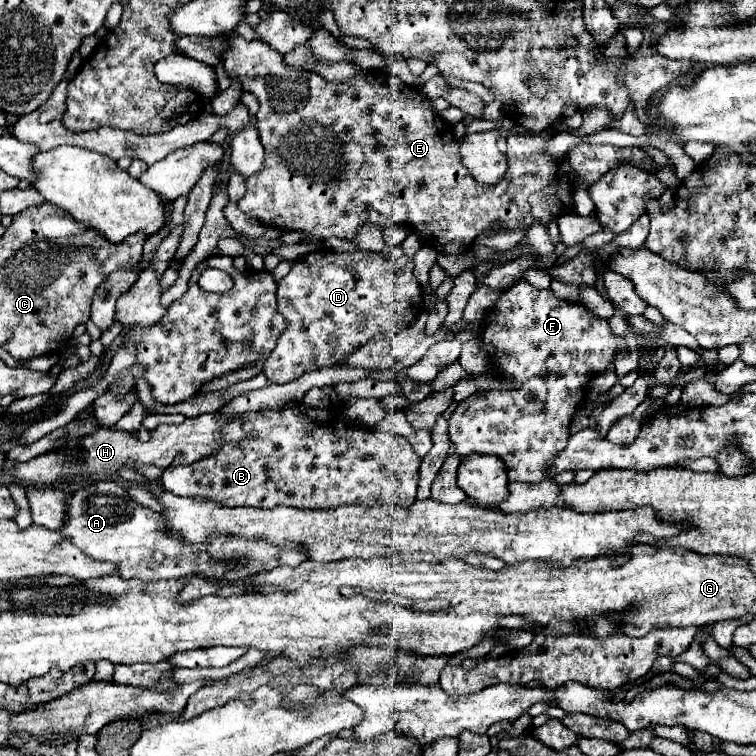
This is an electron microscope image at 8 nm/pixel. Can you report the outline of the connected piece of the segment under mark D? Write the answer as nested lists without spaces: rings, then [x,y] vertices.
[[[316,250],[294,260],[276,292],[278,312],[286,318],[288,328],[264,362],[264,374],[276,384],[286,384],[304,372],[340,364],[376,334],[394,334],[408,328],[424,310],[422,286],[413,269],[410,257],[392,260],[386,254],[362,250],[354,254]]]

